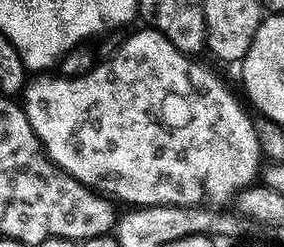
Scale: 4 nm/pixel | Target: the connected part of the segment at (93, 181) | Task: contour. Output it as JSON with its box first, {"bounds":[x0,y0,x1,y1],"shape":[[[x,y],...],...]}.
{"bounds":[21,28,261,208],"shape":[[[142,28],[136,34],[127,34],[119,51],[111,58],[102,59],[87,74],[76,78],[65,78],[54,76],[35,76],[28,81],[22,95],[21,105],[27,114],[29,124],[33,132],[39,137],[39,143],[46,150],[47,155],[69,176],[73,176],[81,184],[85,184],[90,190],[104,195],[116,203],[130,204],[136,206],[162,206],[171,204],[177,206],[202,207],[204,203],[211,208],[223,208],[227,201],[238,199],[249,186],[260,177],[261,155],[259,153],[259,132],[256,123],[251,122],[249,115],[243,111],[244,103],[235,99],[235,94],[227,90],[227,86],[211,70],[206,70],[199,63],[199,60],[192,60],[188,55],[183,54],[167,37],[161,32],[150,28]]]}

